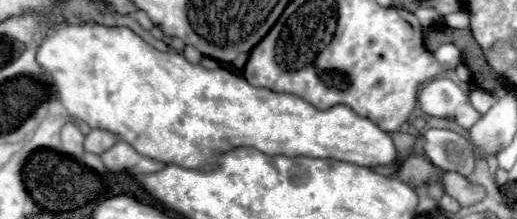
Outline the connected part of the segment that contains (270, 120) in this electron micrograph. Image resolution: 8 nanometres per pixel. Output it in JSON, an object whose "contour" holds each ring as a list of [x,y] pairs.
{"contour":[[[58,24],[44,38],[36,58],[44,70],[52,72],[52,82],[44,80],[43,83],[50,85],[50,94],[53,86],[72,118],[84,120],[90,128],[112,132],[120,140],[128,142],[138,154],[164,164],[178,164],[192,170],[212,170],[218,166],[220,154],[242,146],[256,148],[270,156],[332,158],[368,168],[390,166],[398,158],[390,132],[382,130],[372,120],[354,114],[348,106],[338,104],[328,110],[316,110],[300,96],[254,88],[242,76],[236,76],[226,68],[206,70],[200,64],[190,64],[178,52],[160,52],[146,44],[130,28]]]}

